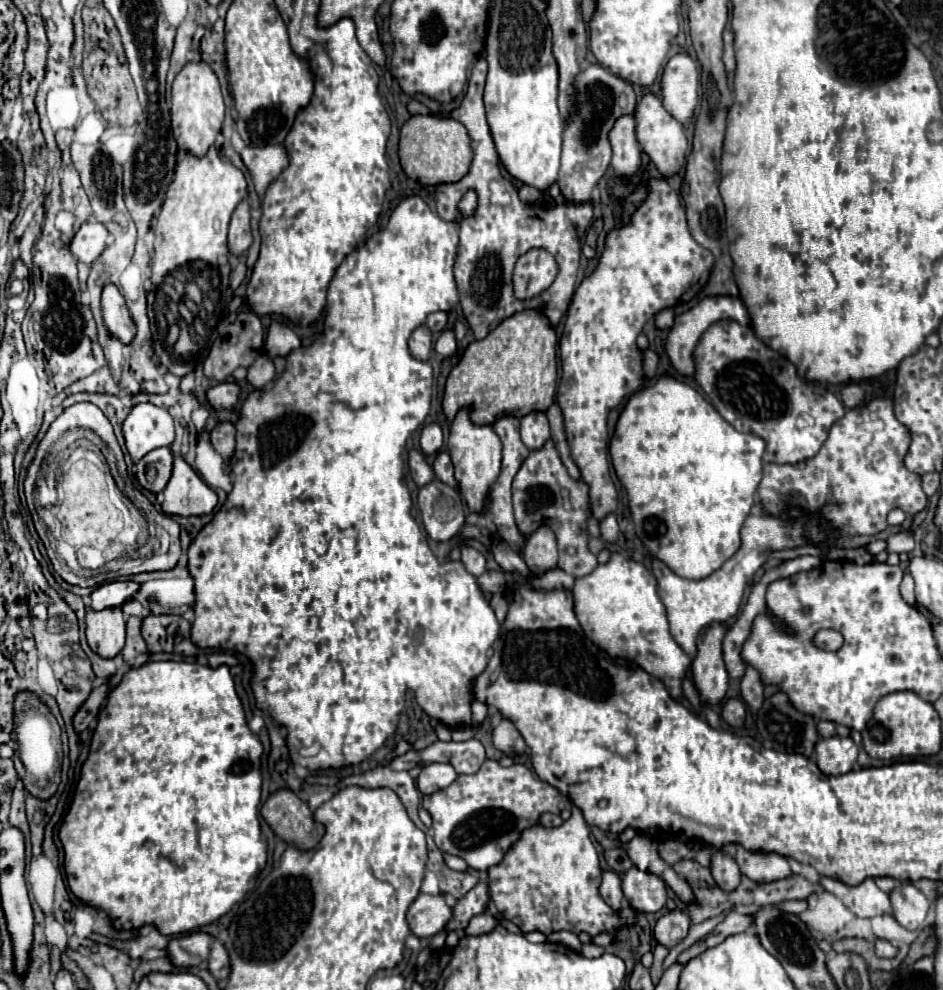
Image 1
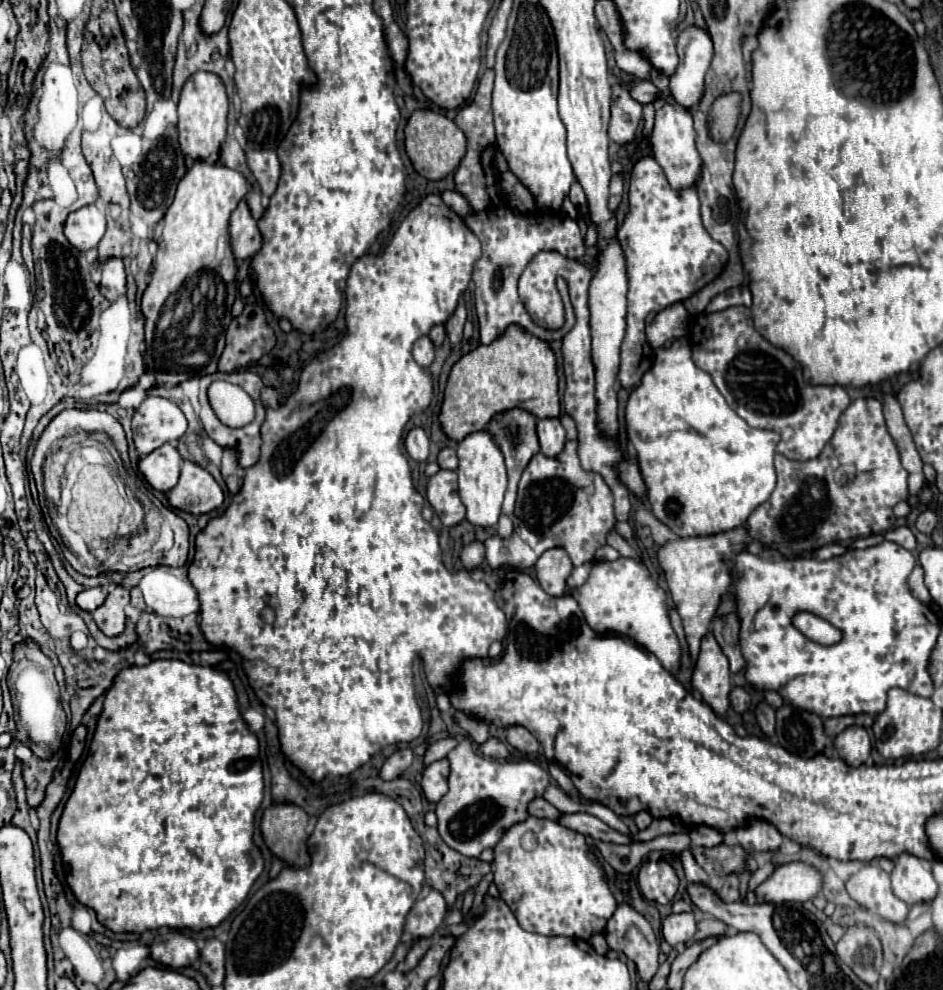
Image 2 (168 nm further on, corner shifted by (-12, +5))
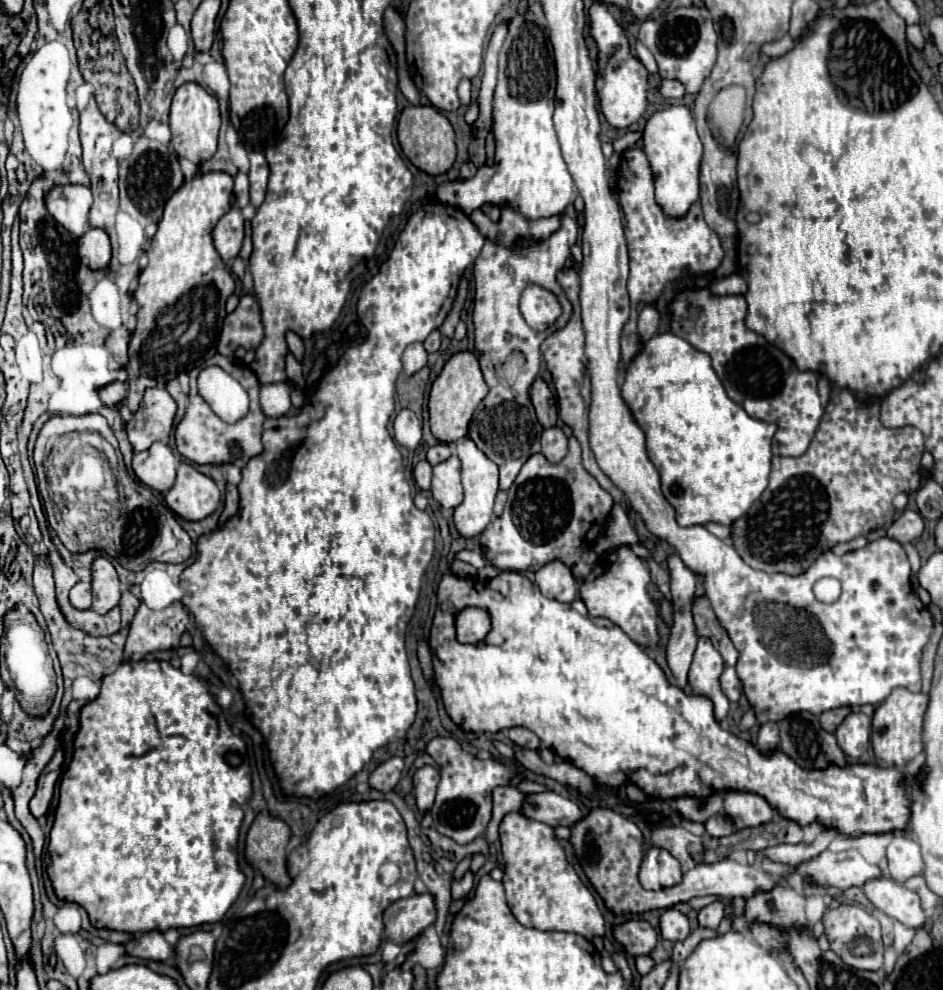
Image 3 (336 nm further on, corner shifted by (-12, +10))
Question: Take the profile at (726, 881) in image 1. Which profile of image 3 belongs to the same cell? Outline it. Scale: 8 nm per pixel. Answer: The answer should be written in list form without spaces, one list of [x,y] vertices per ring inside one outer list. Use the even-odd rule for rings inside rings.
[[[716,901],[716,903],[706,905],[698,913],[698,925],[700,927],[708,927],[708,929],[716,929],[718,923],[722,921],[722,917],[724,917],[724,903],[722,901]]]

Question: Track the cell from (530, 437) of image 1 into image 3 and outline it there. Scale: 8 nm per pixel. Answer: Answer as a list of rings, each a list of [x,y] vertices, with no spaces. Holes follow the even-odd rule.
[[[560,427],[546,429],[542,433],[542,455],[550,463],[560,463],[568,453],[568,439]]]

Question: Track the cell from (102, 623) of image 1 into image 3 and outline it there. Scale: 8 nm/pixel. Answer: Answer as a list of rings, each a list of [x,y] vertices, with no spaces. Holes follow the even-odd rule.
[[[96,557],[92,561],[92,609],[96,613],[106,613],[120,601],[120,581],[106,557]]]

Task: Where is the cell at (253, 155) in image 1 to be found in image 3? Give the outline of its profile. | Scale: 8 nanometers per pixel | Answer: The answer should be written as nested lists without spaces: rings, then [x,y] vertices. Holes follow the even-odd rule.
[[[250,153],[250,203],[254,207],[260,207],[266,195],[266,183],[268,183],[268,163],[262,153]]]

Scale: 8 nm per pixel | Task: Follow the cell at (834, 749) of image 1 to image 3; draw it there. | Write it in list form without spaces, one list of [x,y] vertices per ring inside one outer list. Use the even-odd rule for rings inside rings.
[[[850,713],[836,729],[836,739],[840,749],[848,757],[860,757],[870,745],[872,719],[864,713]]]

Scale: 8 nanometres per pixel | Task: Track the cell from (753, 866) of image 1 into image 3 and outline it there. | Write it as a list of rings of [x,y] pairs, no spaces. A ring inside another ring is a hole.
[[[724,793],[724,811],[738,829],[756,827],[774,817],[774,809],[756,793]]]

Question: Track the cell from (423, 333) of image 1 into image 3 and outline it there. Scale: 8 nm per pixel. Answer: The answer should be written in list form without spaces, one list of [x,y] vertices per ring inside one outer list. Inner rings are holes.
[[[412,343],[406,347],[404,355],[402,355],[402,365],[404,365],[404,373],[406,375],[414,375],[416,371],[420,371],[428,361],[428,353],[424,351],[422,343]]]

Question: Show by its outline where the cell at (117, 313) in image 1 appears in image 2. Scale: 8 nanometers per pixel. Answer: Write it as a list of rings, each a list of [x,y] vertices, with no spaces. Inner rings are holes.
[[[110,258],[106,264],[100,266],[102,282],[100,292],[110,300],[116,302],[118,296],[126,294],[126,270],[120,258]]]

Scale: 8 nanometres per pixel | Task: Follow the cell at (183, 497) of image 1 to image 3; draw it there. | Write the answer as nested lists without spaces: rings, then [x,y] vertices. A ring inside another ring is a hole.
[[[182,463],[178,467],[176,483],[166,493],[168,507],[186,521],[200,521],[212,515],[220,503],[220,491],[216,483],[198,473],[192,465]]]

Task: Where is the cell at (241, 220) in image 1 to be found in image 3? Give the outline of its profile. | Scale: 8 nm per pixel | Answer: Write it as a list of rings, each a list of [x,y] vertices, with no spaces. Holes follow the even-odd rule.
[[[232,207],[218,223],[216,229],[212,231],[212,239],[216,245],[216,251],[224,261],[234,259],[242,247],[244,239],[244,217],[238,207]]]

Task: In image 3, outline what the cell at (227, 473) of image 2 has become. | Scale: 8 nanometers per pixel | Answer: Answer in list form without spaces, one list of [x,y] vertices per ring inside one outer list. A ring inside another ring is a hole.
[[[228,487],[226,489],[226,501],[224,501],[224,511],[218,519],[218,527],[222,527],[228,519],[232,519],[238,513],[238,491],[236,487]]]

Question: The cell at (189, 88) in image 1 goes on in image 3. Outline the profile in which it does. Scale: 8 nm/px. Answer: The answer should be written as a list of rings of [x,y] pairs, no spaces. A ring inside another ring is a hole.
[[[198,83],[180,85],[170,105],[170,131],[172,131],[170,145],[174,147],[176,155],[186,157],[196,165],[208,161],[216,153],[218,129],[220,129],[220,111],[216,97]]]

